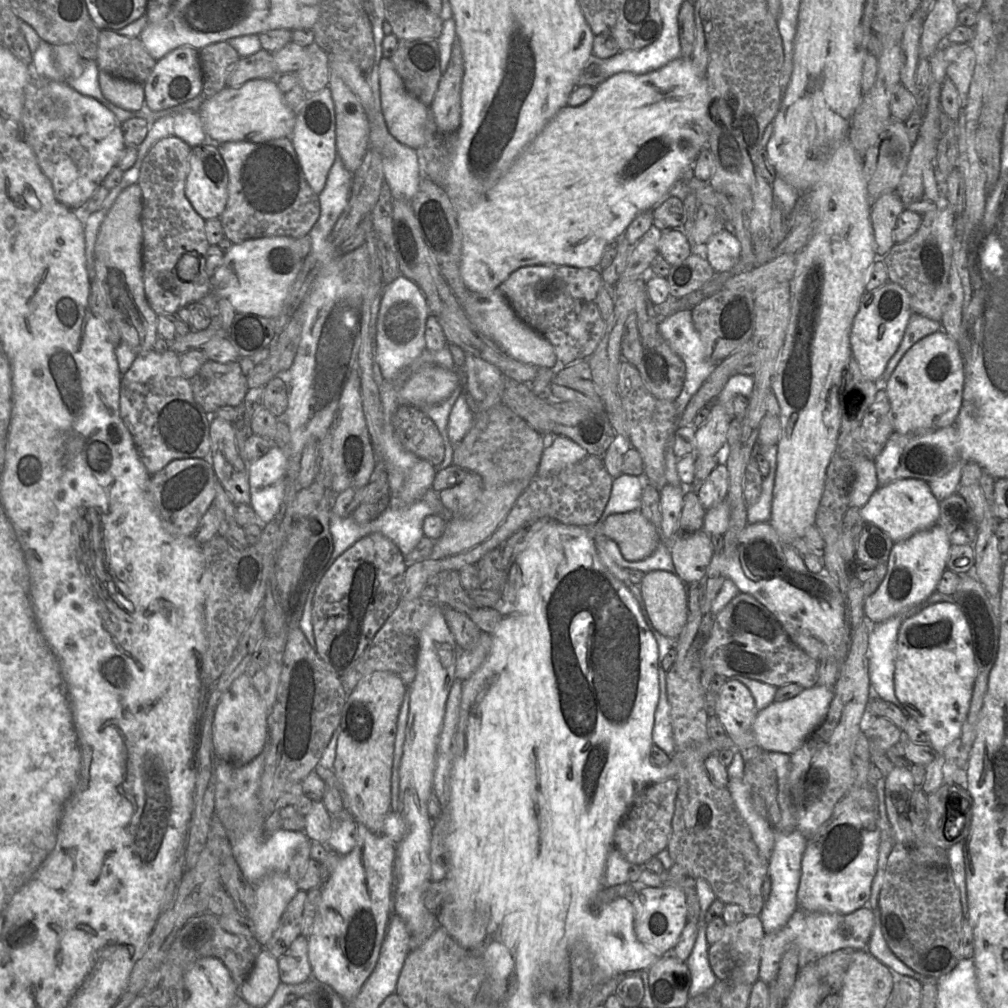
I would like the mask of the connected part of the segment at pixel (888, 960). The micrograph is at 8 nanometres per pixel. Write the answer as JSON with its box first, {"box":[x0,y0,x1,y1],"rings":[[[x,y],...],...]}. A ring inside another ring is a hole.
{"box":[866,906,937,984],"rings":[[[879,906],[874,908],[872,912],[874,927],[866,951],[899,975],[912,977],[922,984],[937,982],[936,978],[929,978],[910,969],[890,950],[881,928]]]}

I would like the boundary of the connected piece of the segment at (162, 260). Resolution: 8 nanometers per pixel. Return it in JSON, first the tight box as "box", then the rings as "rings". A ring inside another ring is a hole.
{"box":[137,136,211,315],"rings":[[[175,136],[155,142],[143,158],[137,184],[142,194],[142,272],[145,295],[156,315],[173,314],[189,304],[199,302],[211,291],[211,277],[206,271],[207,251],[210,246],[205,234],[205,220],[193,209],[185,196],[185,181],[191,147]],[[183,254],[199,260],[199,274],[192,281],[183,281],[177,275],[177,262]]]}

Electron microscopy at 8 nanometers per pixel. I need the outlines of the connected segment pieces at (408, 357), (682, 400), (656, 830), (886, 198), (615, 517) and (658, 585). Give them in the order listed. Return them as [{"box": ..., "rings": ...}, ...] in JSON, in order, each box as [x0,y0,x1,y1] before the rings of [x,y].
[{"box":[376,275,429,379],"rings":[[[403,275],[386,287],[376,322],[376,361],[383,379],[393,379],[425,349],[425,325],[429,308],[420,288]]]},{"box":[658,309,718,419],"rings":[[[683,309],[676,311],[675,313],[666,316],[658,323],[658,331],[661,339],[664,340],[673,352],[683,360],[686,367],[682,390],[674,401],[678,419],[684,412],[691,397],[698,391],[700,386],[711,375],[718,364],[717,362],[712,361],[710,357],[707,357],[705,347],[694,326],[691,310],[692,309]]]},{"box":[613,778,678,865],"rings":[[[667,778],[643,788],[618,823],[613,839],[613,846],[632,865],[643,865],[669,843],[675,801],[678,792],[676,778]]]},{"box":[871,192,904,257],"rings":[[[889,192],[872,202],[871,223],[876,243],[876,254],[884,257],[894,246],[893,230],[904,205],[897,192]]]},{"box":[603,510,660,561],"rings":[[[640,510],[610,515],[603,522],[603,533],[618,543],[622,554],[630,561],[646,559],[660,541],[657,528]]]},{"box":[642,570,686,638],"rings":[[[665,570],[650,571],[642,580],[646,610],[653,626],[663,636],[678,638],[686,625],[686,585],[676,573]]]}]

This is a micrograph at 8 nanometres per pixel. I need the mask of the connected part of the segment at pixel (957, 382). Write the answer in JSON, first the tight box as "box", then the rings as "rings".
{"box":[879,331,965,434],"rings":[[[936,331],[917,341],[903,355],[903,357],[901,358],[898,365],[890,375],[887,382],[885,384],[880,385],[879,388],[884,388],[886,390],[890,403],[891,422],[893,424],[894,430],[902,434],[909,434],[909,433],[926,433],[955,425],[962,405],[964,384],[965,384],[965,362],[962,353],[960,351],[959,345],[948,334],[946,334],[945,331]]]}

